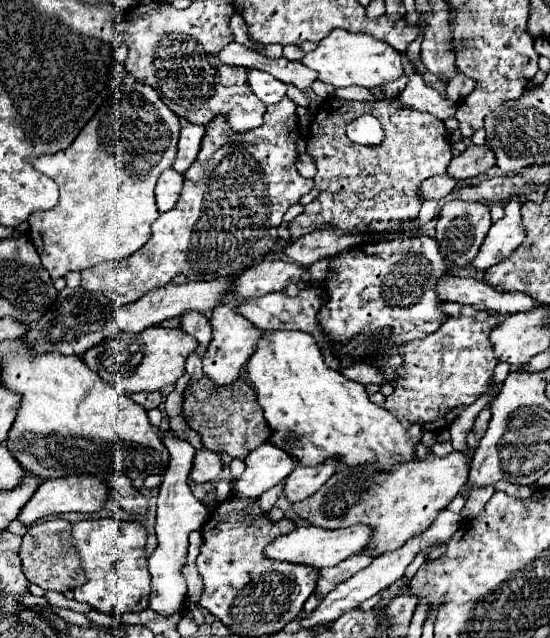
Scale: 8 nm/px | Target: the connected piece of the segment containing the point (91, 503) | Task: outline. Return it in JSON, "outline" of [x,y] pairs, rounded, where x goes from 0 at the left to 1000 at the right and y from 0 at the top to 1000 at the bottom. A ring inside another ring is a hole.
{"outline":[[[129,745],[129,748],[111,748],[111,751],[89,751],[89,754],[78,754],[67,763],[64,776],[38,798],[35,817],[53,826],[64,817],[82,813],[89,807],[107,807],[107,804],[125,804],[125,801],[173,804],[173,801],[187,798],[187,792],[195,788],[195,782],[205,779],[198,770],[202,770],[202,763],[187,751],[165,748],[165,745]]]}

